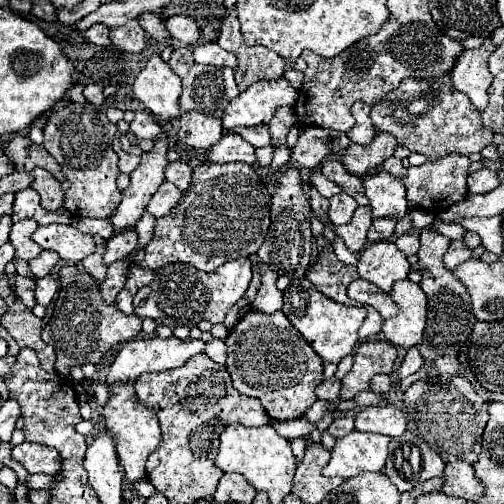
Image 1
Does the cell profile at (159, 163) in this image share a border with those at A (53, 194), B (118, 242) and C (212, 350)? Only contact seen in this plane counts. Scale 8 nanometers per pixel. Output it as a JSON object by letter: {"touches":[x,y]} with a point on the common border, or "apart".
{"A":"apart","B":{"touches":[123,230]},"C":"apart"}

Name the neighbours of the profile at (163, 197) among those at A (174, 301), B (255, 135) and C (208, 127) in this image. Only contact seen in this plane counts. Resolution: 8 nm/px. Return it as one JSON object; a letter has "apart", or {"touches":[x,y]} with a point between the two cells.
{"A":"apart","B":"apart","C":"apart"}

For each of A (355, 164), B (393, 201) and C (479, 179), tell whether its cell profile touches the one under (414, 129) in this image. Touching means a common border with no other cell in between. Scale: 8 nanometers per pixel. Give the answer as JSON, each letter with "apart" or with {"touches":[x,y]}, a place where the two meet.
{"A":{"touches":[390,133]},"B":"apart","C":"apart"}

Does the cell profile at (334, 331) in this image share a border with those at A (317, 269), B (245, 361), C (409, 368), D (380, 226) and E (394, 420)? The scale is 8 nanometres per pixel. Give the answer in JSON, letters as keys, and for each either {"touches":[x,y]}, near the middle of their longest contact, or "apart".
{"A":{"touches":[327,295]},"B":{"touches":[301,335]},"C":"apart","D":"apart","E":"apart"}

